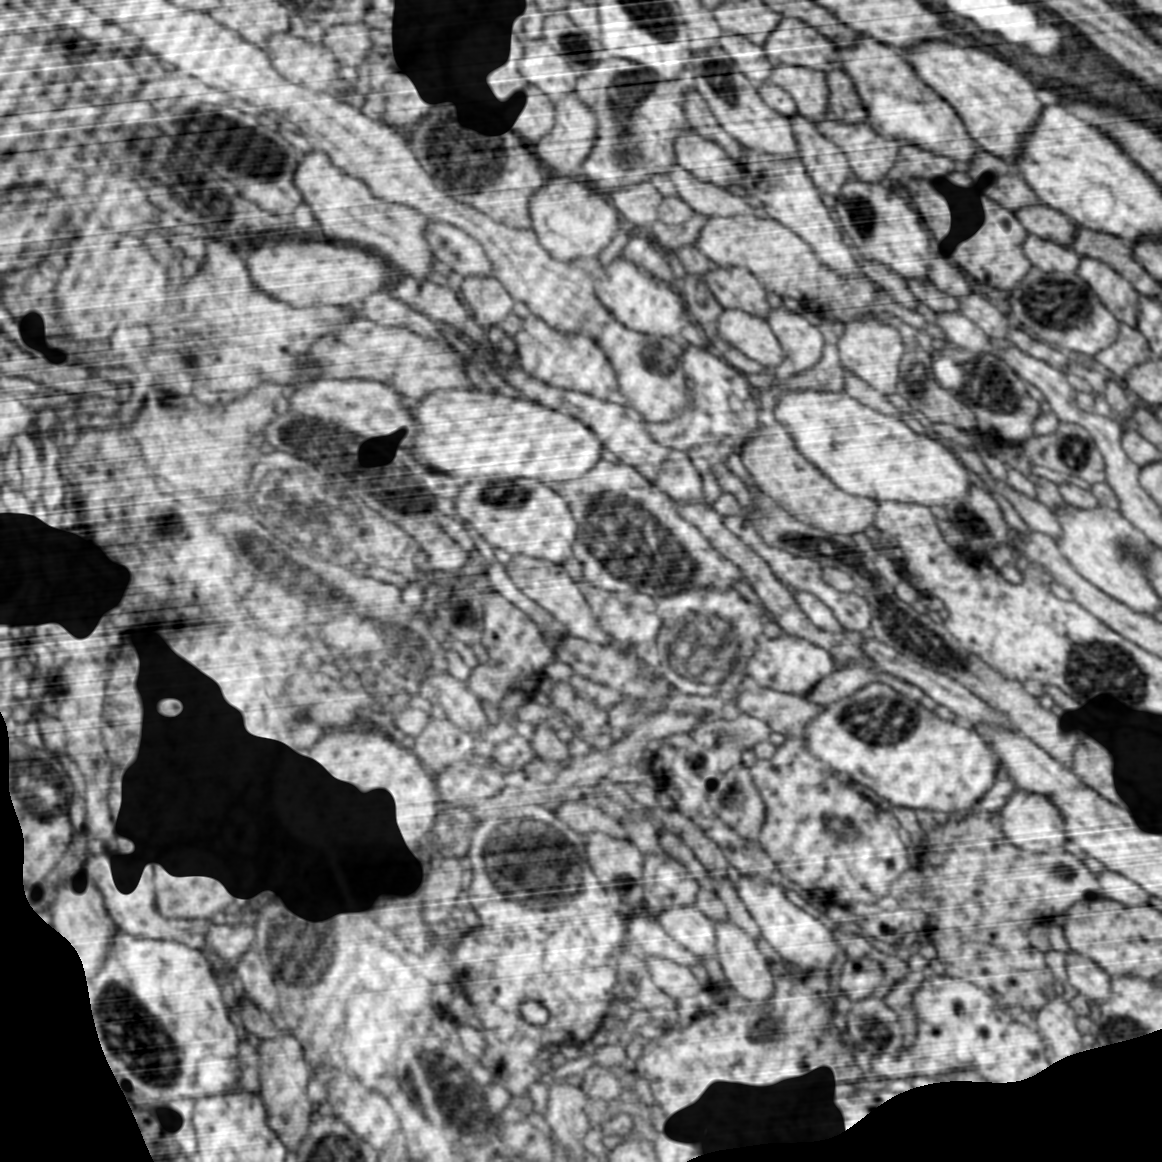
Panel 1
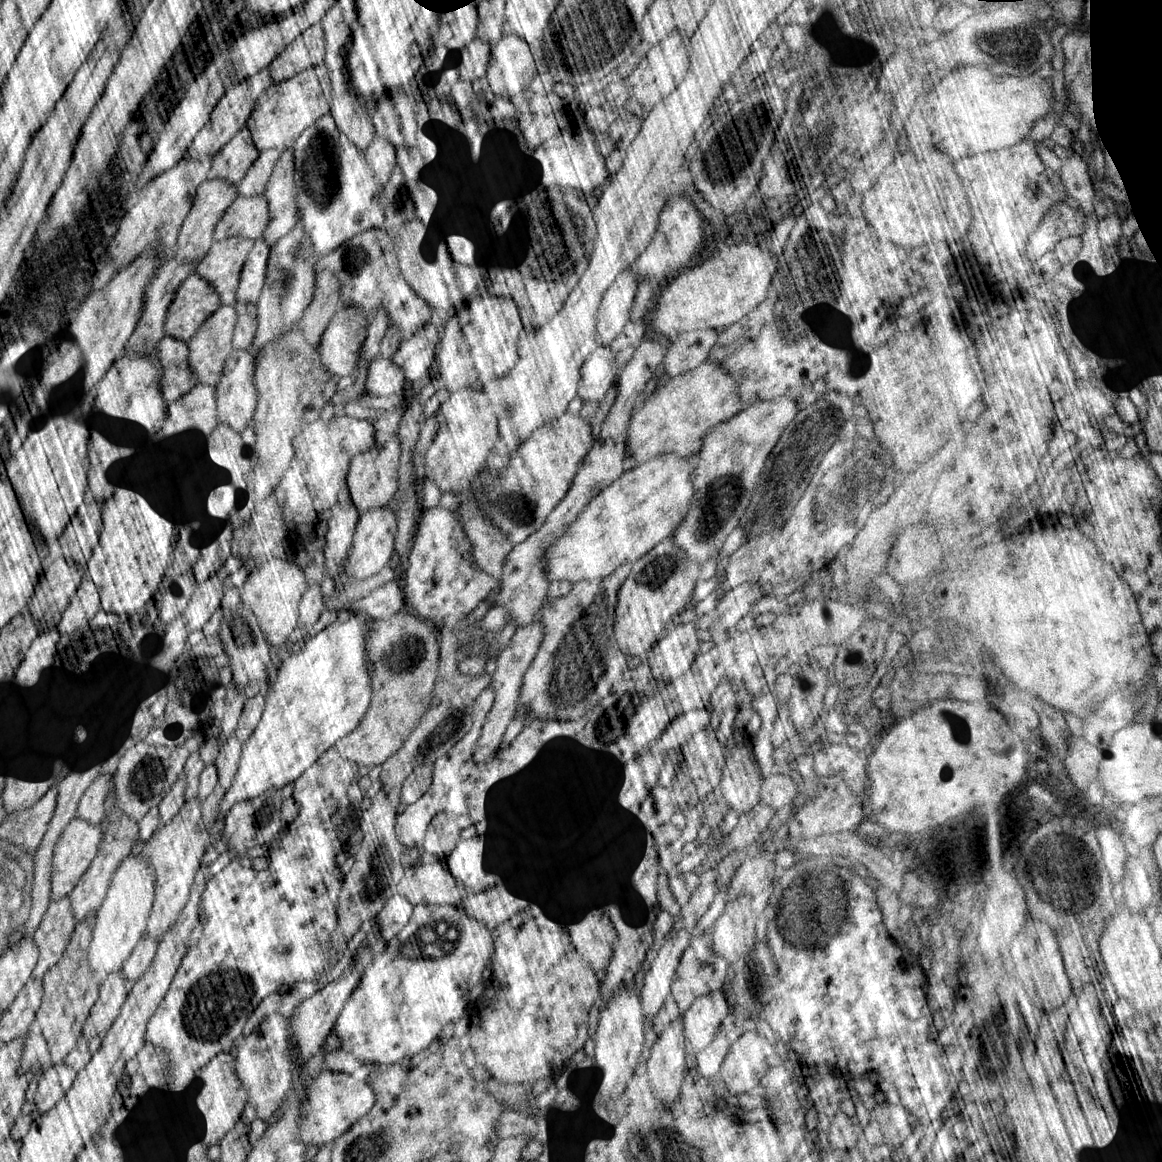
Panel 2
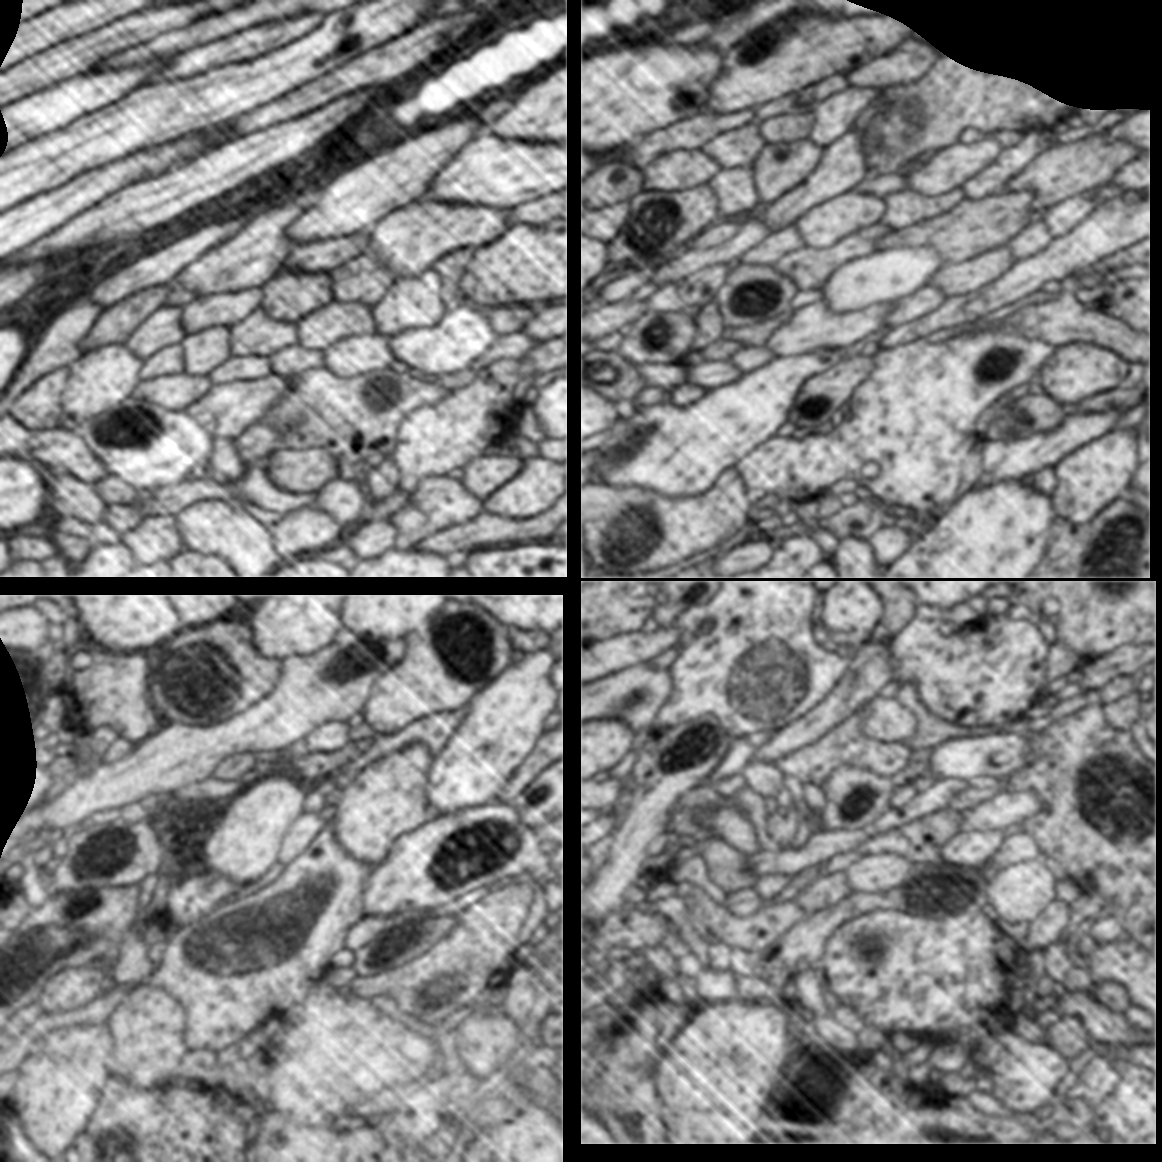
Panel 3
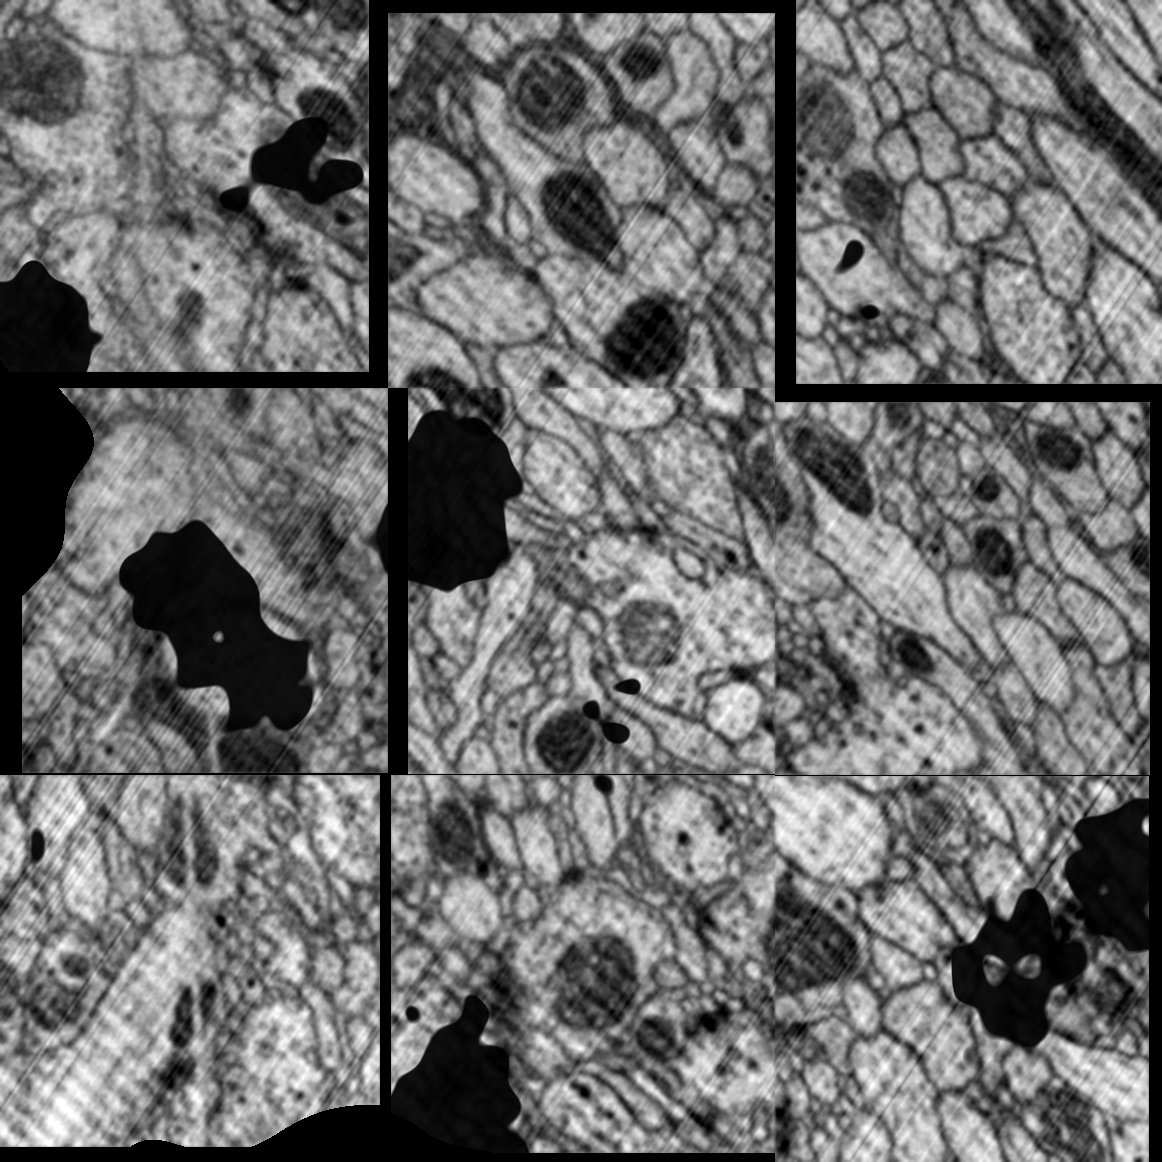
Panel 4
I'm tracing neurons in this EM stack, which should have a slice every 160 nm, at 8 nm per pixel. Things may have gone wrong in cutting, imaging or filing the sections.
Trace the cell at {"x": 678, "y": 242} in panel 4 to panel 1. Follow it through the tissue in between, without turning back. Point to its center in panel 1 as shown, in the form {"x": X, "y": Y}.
{"x": 648, "y": 307}

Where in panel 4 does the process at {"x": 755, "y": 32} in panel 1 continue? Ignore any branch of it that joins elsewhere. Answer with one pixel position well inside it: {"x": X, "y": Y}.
{"x": 906, "y": 70}

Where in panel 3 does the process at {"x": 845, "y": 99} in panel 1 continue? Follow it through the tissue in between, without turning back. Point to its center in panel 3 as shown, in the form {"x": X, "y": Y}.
{"x": 364, "y": 279}

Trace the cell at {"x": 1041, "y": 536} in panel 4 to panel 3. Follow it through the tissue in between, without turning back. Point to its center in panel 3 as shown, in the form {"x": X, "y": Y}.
{"x": 778, "y": 245}

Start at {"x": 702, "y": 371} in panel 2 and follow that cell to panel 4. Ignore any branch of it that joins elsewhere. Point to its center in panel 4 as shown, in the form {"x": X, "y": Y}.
{"x": 478, "y": 299}

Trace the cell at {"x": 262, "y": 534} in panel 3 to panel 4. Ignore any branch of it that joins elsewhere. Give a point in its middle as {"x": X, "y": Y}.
{"x": 694, "y": 71}

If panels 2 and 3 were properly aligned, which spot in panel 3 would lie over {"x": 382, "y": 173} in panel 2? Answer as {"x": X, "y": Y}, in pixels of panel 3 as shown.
{"x": 149, "y": 496}

